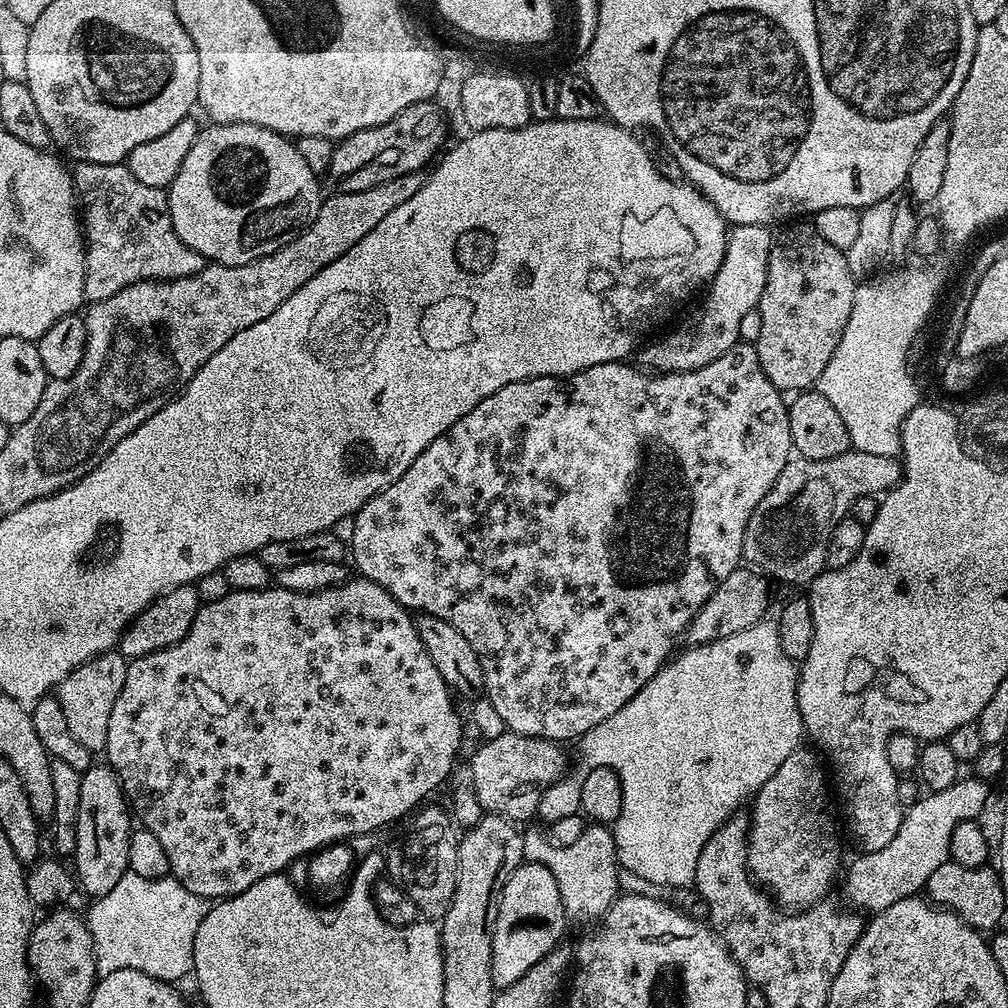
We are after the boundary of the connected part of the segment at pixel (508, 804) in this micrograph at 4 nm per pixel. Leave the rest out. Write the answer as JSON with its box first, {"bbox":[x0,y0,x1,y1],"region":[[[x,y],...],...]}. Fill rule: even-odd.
{"bbox":[470,731,568,822],"region":[[[505,731],[498,738],[490,738],[481,743],[481,748],[472,756],[472,779],[470,785],[483,811],[488,814],[506,816],[513,822],[533,819],[540,801],[540,793],[544,792],[560,777],[565,775],[568,760],[559,743],[555,740],[543,740],[533,736],[523,736],[517,732]]]}

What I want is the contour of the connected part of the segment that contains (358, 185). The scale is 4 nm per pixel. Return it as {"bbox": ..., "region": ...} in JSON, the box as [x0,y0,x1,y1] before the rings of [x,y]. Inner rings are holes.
{"bbox":[326,100,448,192],"region":[[[423,100],[414,106],[406,106],[406,110],[394,114],[390,122],[358,130],[339,141],[330,158],[326,180],[333,184],[336,192],[357,192],[427,169],[445,147],[444,135],[447,132],[448,124],[444,121],[444,112],[436,102]]]}

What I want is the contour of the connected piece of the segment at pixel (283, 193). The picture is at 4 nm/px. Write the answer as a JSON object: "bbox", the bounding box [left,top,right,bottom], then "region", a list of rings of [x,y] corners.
{"bbox":[166,122,321,266],"region":[[[212,122],[207,126],[201,127],[194,146],[190,146],[190,154],[186,154],[182,162],[182,170],[178,170],[174,182],[166,189],[170,218],[178,238],[182,238],[190,250],[198,250],[205,261],[246,266],[258,258],[274,254],[311,224],[320,209],[321,181],[314,170],[306,166],[295,143],[280,132],[253,124]]]}

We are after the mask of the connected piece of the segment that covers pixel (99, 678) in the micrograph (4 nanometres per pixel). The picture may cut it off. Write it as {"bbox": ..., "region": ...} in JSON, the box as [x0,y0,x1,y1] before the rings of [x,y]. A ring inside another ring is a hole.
{"bbox":[54,650,129,754],"region":[[[113,650],[87,660],[81,668],[76,668],[54,689],[56,701],[62,706],[62,714],[66,714],[66,723],[70,731],[82,746],[86,746],[93,754],[104,752],[106,734],[110,730],[110,710],[122,694],[122,682],[126,682],[126,670],[129,661]]]}

